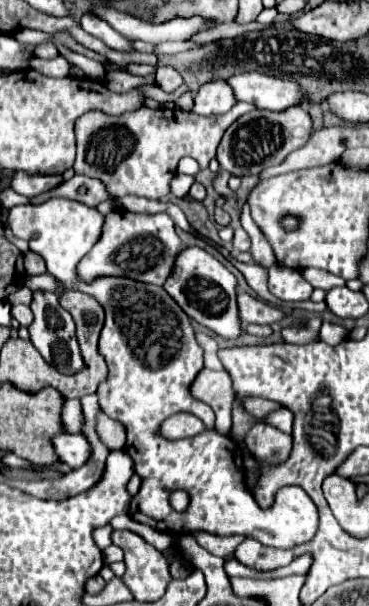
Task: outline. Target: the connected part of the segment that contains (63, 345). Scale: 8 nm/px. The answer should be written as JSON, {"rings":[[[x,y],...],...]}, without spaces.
{"rings":[[[33,293],[31,311],[33,311],[35,319],[27,329],[29,329],[29,335],[31,335],[31,343],[43,355],[43,359],[63,375],[79,373],[85,365],[83,365],[83,357],[81,357],[79,343],[77,343],[77,337],[75,337],[75,323],[73,323],[71,313],[65,311],[59,305],[55,293]]]}

